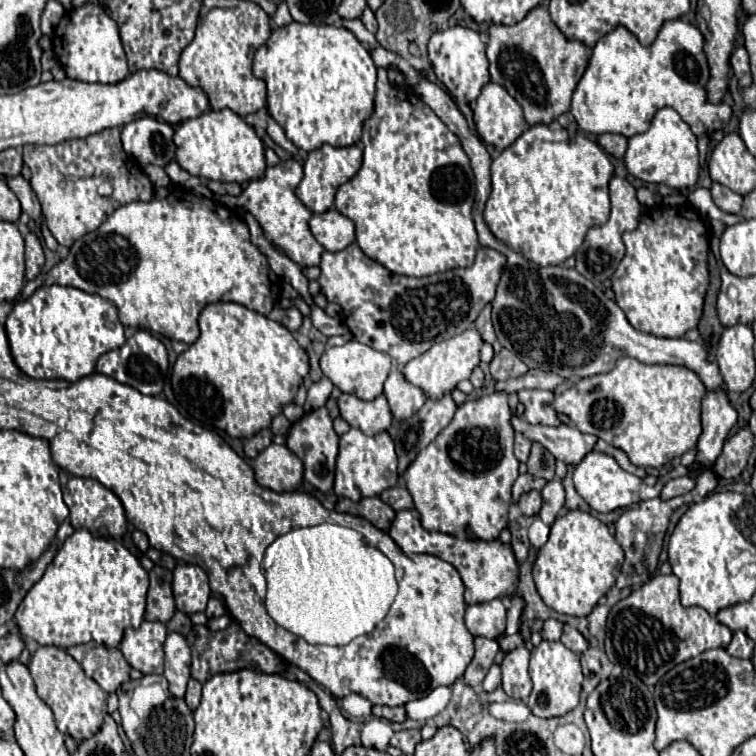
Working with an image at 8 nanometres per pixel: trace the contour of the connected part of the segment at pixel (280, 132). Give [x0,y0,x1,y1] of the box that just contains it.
[266,115,298,157]

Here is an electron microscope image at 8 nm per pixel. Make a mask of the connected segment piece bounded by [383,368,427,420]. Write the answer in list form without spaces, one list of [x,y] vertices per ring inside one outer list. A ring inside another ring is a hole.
[[[391,370],[389,378],[385,380],[385,388],[383,388],[383,394],[391,406],[391,414],[393,418],[397,420],[407,420],[411,418],[423,404],[425,404],[425,394],[423,390],[411,386],[401,370]]]

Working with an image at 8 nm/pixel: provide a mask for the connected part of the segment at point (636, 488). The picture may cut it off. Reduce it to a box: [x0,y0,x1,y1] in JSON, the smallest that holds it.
[573,452,689,512]

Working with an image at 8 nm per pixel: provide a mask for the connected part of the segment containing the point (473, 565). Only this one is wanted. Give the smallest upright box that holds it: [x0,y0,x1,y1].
[389,510,519,604]

